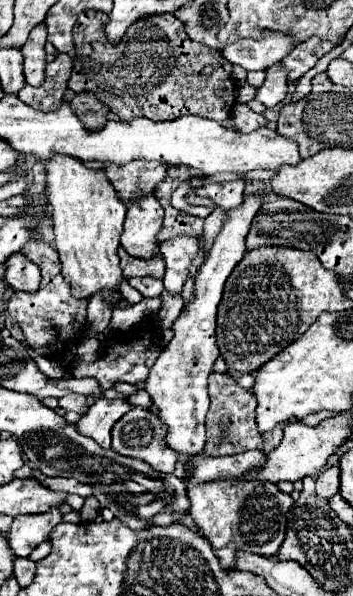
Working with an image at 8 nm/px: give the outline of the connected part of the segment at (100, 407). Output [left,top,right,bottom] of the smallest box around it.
[77,399,133,447]

